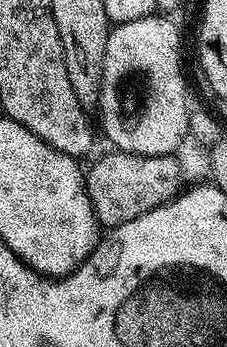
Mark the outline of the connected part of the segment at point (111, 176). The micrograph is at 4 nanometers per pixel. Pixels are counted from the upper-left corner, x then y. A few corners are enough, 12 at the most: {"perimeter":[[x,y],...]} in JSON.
{"perimeter":[[109,153],[84,174],[99,227],[171,202],[174,154]]}

